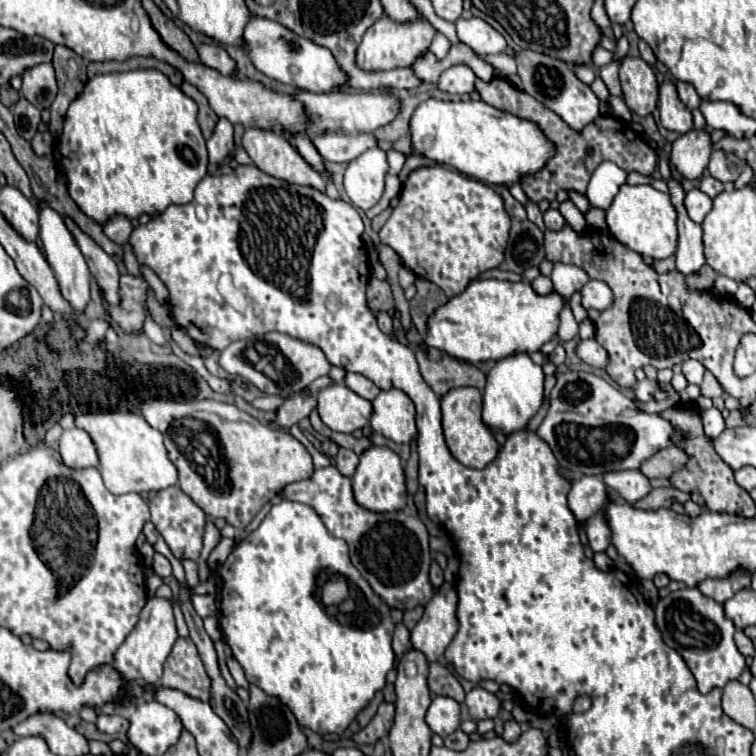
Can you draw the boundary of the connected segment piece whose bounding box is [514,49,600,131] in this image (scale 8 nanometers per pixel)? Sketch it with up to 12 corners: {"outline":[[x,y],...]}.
{"outline":[[516,53],[524,91],[582,131],[598,97],[568,63]]}

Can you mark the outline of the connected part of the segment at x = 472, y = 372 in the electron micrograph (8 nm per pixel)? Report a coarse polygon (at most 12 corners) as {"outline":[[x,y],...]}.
{"outline":[[414,353],[422,379],[438,397],[450,389],[476,387],[486,375],[452,357],[432,361]]}

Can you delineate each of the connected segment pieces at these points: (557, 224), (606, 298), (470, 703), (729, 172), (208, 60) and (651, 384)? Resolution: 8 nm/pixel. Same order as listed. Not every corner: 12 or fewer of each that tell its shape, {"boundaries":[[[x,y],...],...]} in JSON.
{"boundaries":[[[556,209],[544,211],[548,229],[558,231],[566,221]],[[588,281],[582,289],[582,307],[604,311],[612,291],[602,281]],[[474,687],[466,707],[474,719],[494,719],[496,695]],[[712,151],[708,171],[722,183],[734,183],[742,161],[726,151]],[[196,45],[200,63],[234,75],[234,61],[220,45]],[[645,378],[637,383],[635,399],[650,401],[658,383]]]}

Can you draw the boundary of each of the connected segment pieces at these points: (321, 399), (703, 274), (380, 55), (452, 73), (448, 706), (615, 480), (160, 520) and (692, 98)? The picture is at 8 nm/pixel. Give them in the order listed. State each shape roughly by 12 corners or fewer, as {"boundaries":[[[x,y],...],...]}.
{"boundaries":[[[346,385],[320,389],[322,423],[338,433],[362,429],[372,403]],[[710,265],[686,277],[690,289],[710,289],[716,273]],[[382,17],[364,33],[364,71],[412,67],[436,29]],[[454,65],[442,73],[438,89],[472,93],[474,71]],[[436,697],[428,727],[442,739],[460,727],[460,705]],[[640,471],[606,473],[604,483],[624,501],[650,493]],[[166,487],[150,499],[152,523],[176,559],[196,561],[206,513]],[[676,81],[680,101],[688,109],[700,105],[700,97],[690,83]]]}

